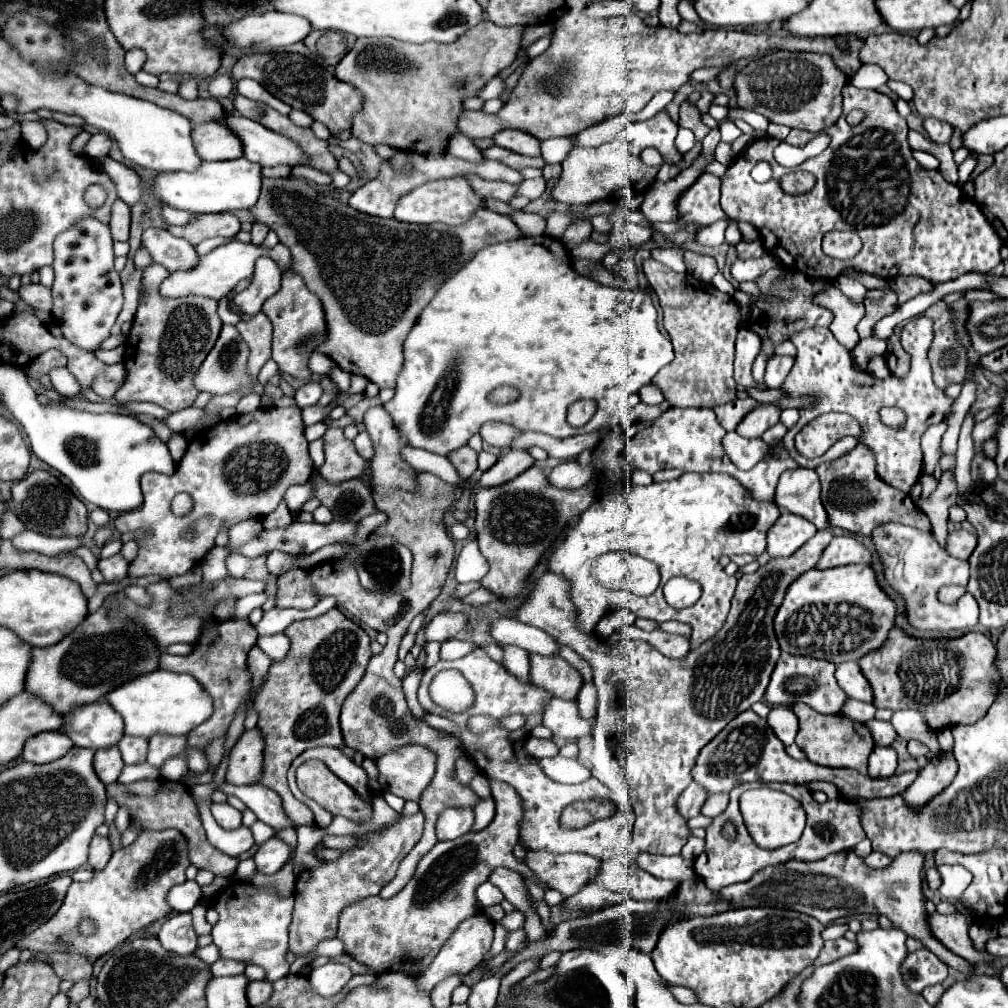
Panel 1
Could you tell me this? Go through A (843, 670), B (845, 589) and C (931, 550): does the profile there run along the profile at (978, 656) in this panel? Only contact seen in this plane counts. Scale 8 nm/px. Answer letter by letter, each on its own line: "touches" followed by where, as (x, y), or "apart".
A: touches (867, 680)
B: touches (879, 647)
C: touches (959, 633)

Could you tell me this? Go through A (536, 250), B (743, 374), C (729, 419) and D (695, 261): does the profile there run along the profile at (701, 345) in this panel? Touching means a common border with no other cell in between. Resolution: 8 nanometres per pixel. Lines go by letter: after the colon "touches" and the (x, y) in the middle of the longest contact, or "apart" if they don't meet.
A: touches (668, 362)
B: touches (734, 356)
C: touches (726, 403)
D: touches (697, 277)

